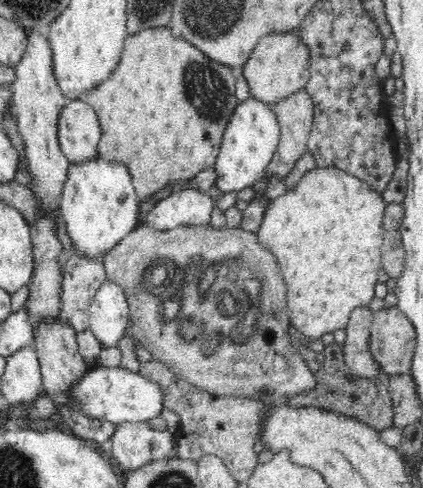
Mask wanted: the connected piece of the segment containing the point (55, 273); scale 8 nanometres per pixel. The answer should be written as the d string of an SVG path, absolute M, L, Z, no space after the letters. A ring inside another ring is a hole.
M52 218L35 224L37 235L33 238L35 269L30 282L30 298L26 303L36 324L42 314L56 314L61 308L61 264L66 254L52 233Z

